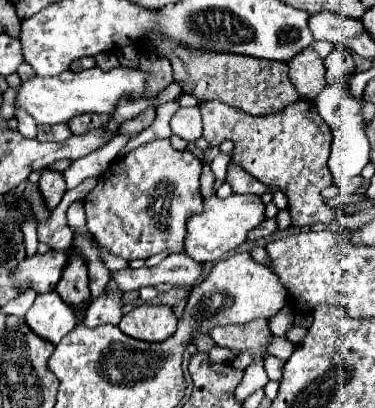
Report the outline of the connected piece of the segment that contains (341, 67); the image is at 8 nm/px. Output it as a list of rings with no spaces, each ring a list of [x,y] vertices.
[[[336,46],[324,58],[324,66],[326,66],[326,80],[328,80],[328,84],[332,84],[332,80],[338,80],[338,76],[342,76],[346,70],[354,68],[354,60],[352,60],[348,48]]]

